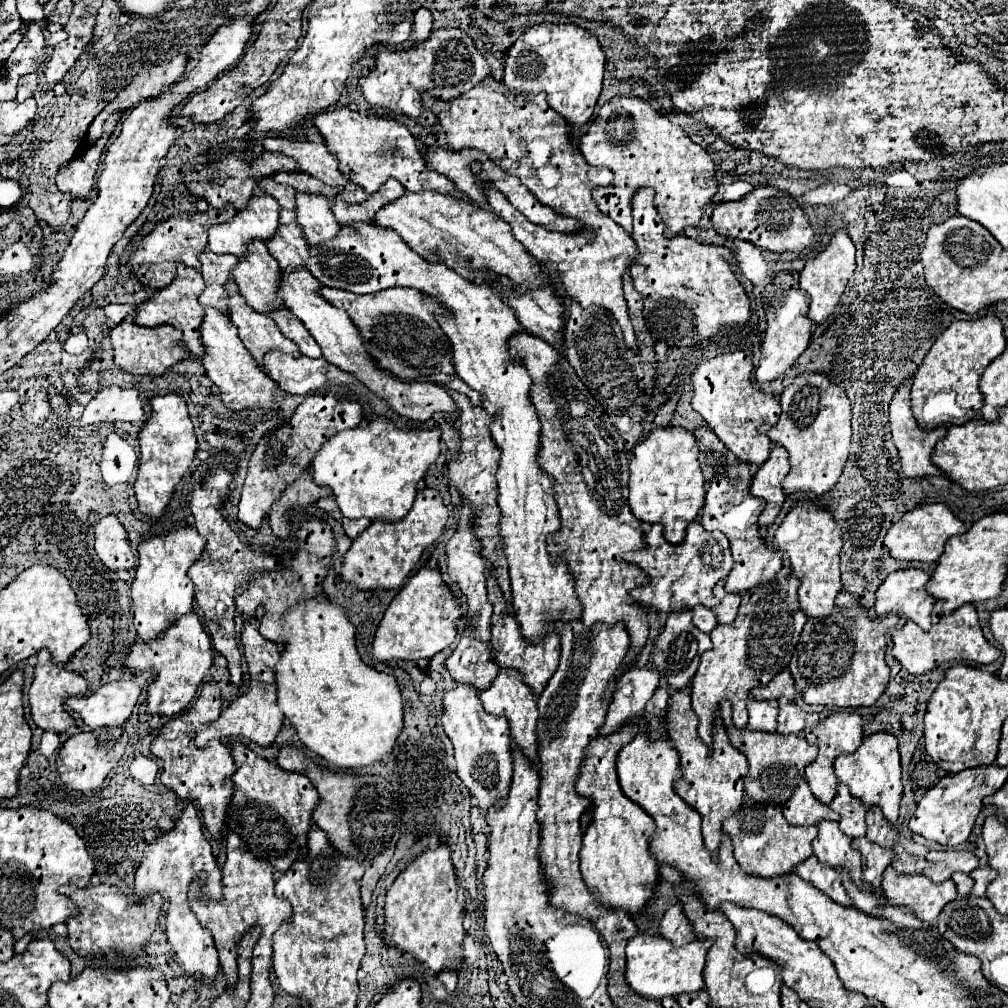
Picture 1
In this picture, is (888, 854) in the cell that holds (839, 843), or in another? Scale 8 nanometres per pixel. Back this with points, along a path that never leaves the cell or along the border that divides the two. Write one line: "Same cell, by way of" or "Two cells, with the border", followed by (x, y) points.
Two cells, with the border (853, 840), (851, 846), (861, 853), (863, 865), (862, 881), (872, 884), (875, 888), (881, 888)

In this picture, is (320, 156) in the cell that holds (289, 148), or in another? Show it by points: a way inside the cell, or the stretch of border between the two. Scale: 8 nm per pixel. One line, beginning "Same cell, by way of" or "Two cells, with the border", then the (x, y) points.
Same cell, by way of (305, 151)

